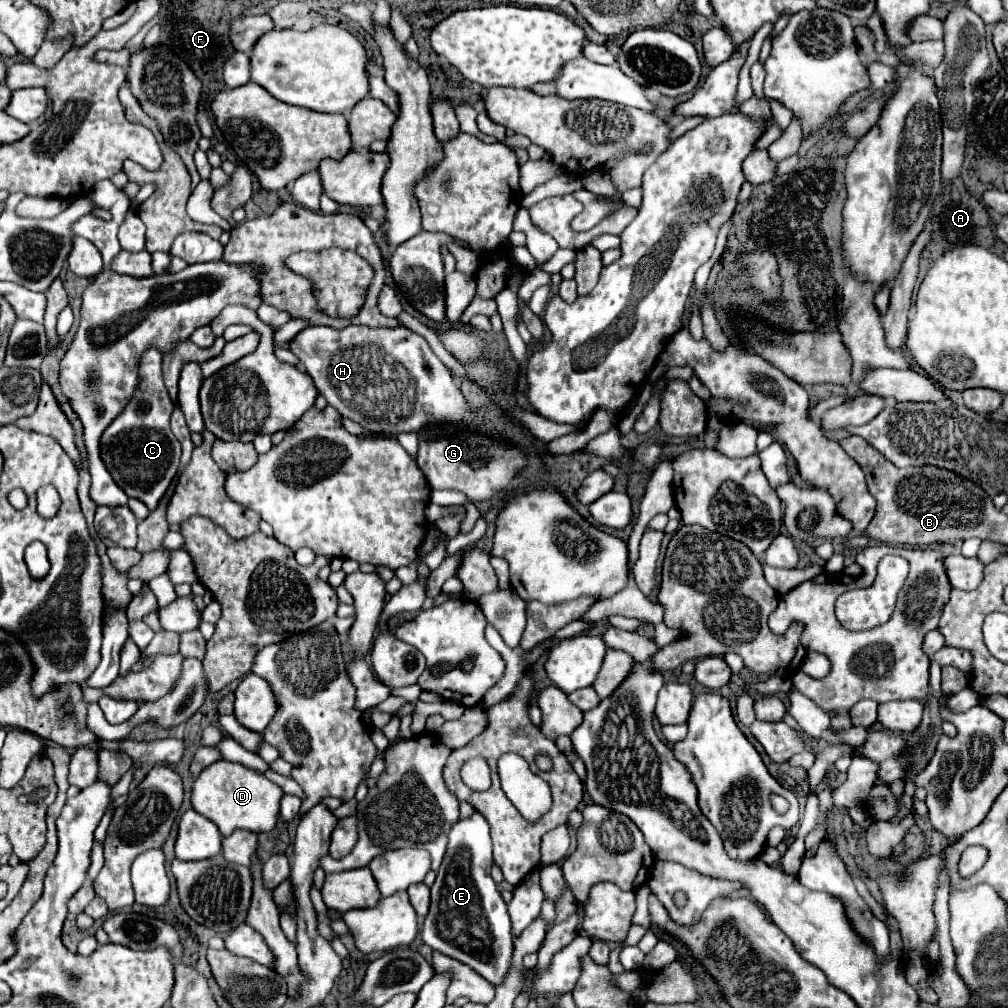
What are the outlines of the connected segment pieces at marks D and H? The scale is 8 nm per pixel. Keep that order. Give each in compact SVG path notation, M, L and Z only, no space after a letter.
M217 760L209 764L193 782L191 806L205 818L211 818L223 836L243 828L251 832L271 832L279 820L279 800L283 790L267 780L261 772L237 762Z
M307 326L289 342L289 350L301 360L319 394L337 408L341 416L359 422L367 432L421 432L421 428L437 422L461 422L469 412L469 404L465 402L461 390L455 386L443 362L433 354L427 340L405 326L347 326L343 330L335 330L331 326Z

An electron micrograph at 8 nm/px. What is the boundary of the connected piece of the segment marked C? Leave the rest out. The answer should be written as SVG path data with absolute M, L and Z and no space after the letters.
M147 348L139 362L139 384L133 398L123 412L107 426L101 436L101 460L111 472L115 484L123 488L129 498L141 500L149 510L159 506L159 500L167 492L171 480L179 470L181 446L170 428L173 402L161 376L161 352Z

